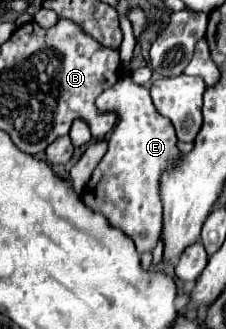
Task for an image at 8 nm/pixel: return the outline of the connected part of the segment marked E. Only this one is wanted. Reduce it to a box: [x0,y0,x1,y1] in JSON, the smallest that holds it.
[82,78,182,254]

